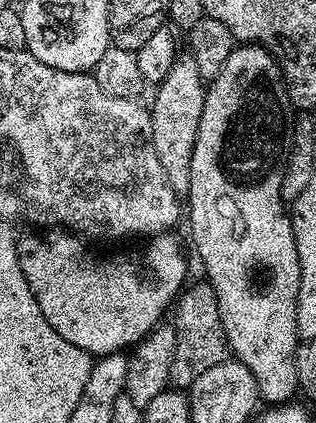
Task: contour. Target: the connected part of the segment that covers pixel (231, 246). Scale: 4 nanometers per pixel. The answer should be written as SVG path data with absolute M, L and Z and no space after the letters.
M249 43L239 44L228 55L228 63L220 70L220 75L209 82L204 99L204 115L200 115L200 131L196 135L196 147L192 151L192 179L190 180L190 237L194 240L194 249L198 252L198 261L202 264L205 280L210 282L216 295L216 303L220 307L220 323L224 323L224 335L233 360L244 363L256 381L259 398L267 406L285 405L295 400L299 392L296 375L296 351L300 344L298 324L296 323L296 307L300 291L300 259L296 251L294 229L290 225L290 213L287 202L282 200L282 180L286 170L286 158L290 155L290 135L292 132L292 106L286 94L286 84L282 82L282 72L274 56L261 45Z

